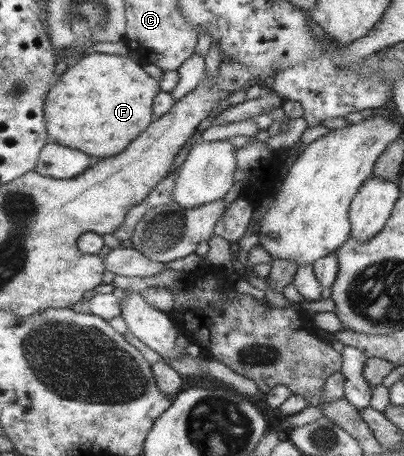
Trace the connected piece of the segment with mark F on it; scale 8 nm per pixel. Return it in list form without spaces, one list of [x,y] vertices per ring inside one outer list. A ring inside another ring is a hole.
[[[93,52],[58,78],[46,100],[47,127],[53,141],[76,145],[94,157],[124,154],[136,137],[144,135],[157,118],[155,102],[163,92],[161,81],[130,56]]]

